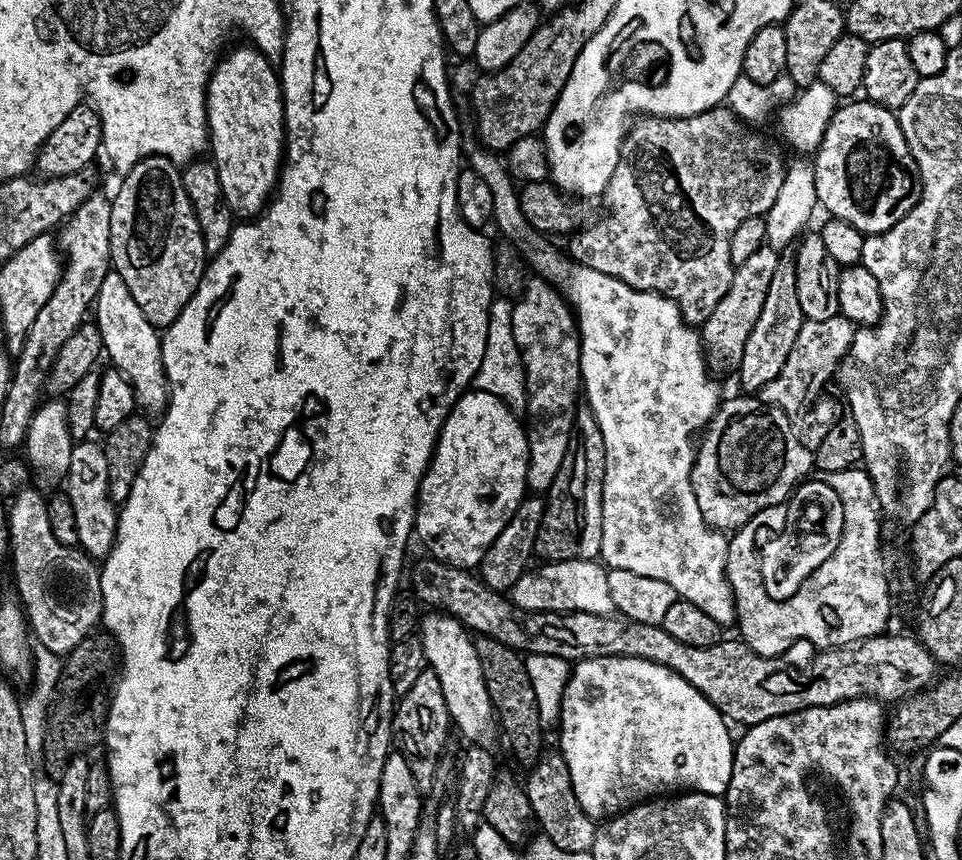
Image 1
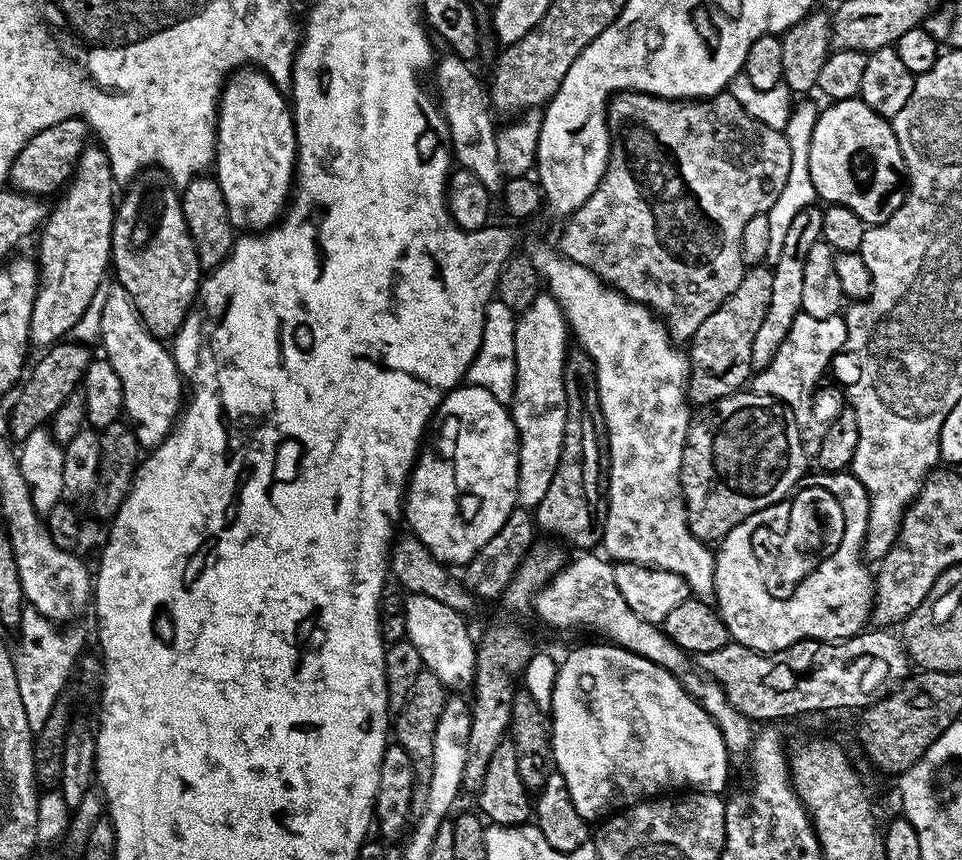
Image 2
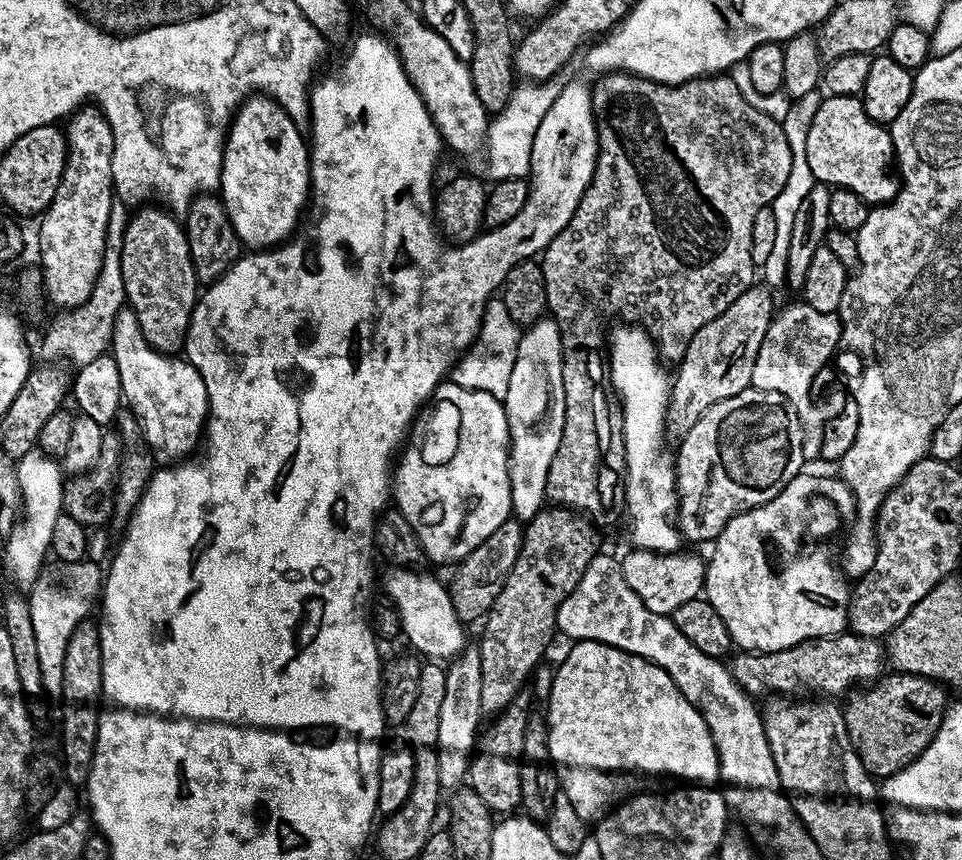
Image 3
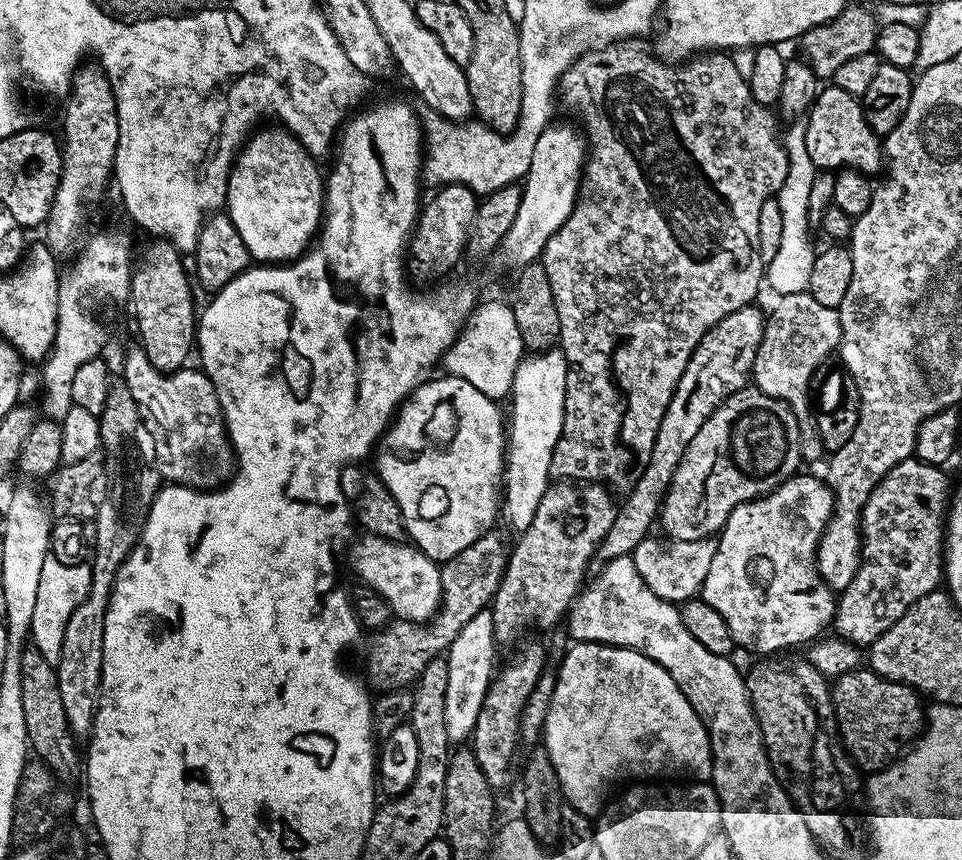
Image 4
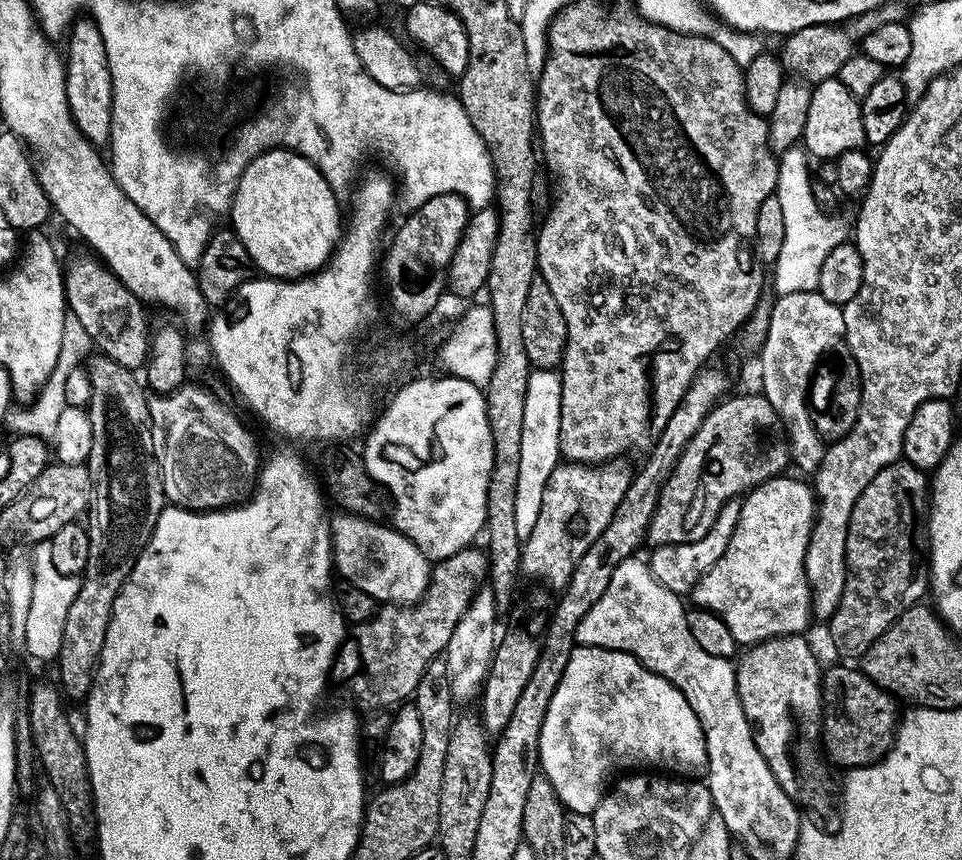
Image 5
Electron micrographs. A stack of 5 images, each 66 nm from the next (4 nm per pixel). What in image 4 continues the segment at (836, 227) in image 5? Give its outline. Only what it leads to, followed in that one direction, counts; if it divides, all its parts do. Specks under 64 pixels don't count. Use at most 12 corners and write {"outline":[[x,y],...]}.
{"outline":[[789,139],[778,193],[782,242],[767,261],[777,297],[808,290],[817,254],[808,241],[814,168]]}

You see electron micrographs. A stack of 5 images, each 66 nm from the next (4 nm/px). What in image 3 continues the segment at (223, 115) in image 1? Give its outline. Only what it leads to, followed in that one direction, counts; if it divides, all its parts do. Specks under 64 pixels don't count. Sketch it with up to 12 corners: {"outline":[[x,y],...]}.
{"outline":[[268,96],[236,109],[218,195],[275,248],[310,203],[309,141]]}

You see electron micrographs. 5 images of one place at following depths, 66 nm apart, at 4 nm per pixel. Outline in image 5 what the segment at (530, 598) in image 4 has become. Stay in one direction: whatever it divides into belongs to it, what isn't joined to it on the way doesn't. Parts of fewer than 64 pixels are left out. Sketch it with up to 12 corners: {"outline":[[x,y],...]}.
{"outline":[[561,462],[522,542],[521,577],[563,590],[633,469]]}

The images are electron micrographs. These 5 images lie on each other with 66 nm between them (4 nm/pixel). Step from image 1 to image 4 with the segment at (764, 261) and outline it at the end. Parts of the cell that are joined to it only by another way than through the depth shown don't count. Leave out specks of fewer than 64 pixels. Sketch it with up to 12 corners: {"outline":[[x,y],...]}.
{"outline":[[765,313],[698,342],[652,453],[596,547],[603,566],[649,539],[702,422],[749,383]]}

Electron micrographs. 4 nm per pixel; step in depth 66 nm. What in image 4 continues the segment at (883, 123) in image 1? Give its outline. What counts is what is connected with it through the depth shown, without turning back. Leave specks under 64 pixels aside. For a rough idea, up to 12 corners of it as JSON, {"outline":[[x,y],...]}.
{"outline":[[821,87],[806,113],[807,159],[820,170],[881,171],[881,137],[861,101]]}

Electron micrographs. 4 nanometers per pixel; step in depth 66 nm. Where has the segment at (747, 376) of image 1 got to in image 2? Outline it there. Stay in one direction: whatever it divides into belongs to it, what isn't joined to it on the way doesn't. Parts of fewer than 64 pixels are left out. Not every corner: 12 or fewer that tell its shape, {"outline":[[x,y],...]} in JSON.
{"outline":[[798,210],[772,264],[770,306],[751,362],[765,368],[800,312],[823,211]]}

